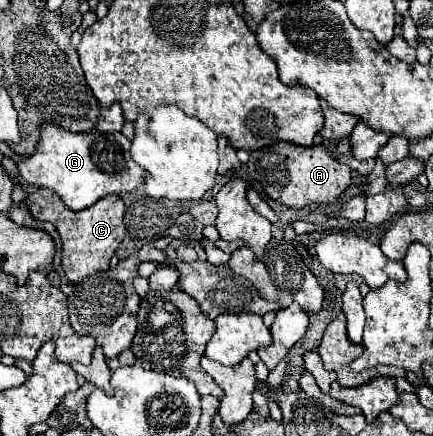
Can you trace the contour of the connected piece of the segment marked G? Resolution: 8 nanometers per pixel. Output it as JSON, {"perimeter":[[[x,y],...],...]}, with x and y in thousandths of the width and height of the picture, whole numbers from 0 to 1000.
{"perimeter":[[[97,284],[92,289],[92,326],[83,335],[83,344],[69,358],[55,358],[42,367],[42,394],[46,404],[65,417],[79,422],[88,431],[115,431],[125,436],[157,477],[166,482],[194,482],[203,472],[212,472],[226,454],[245,450],[245,445],[286,445],[286,440],[305,440],[333,408],[333,385],[319,381],[305,358],[300,358],[300,321],[282,307],[282,303],[259,303],[259,307],[240,307],[226,298],[208,298],[208,303],[162,303],[148,298],[139,289],[120,289],[120,284]]]}

